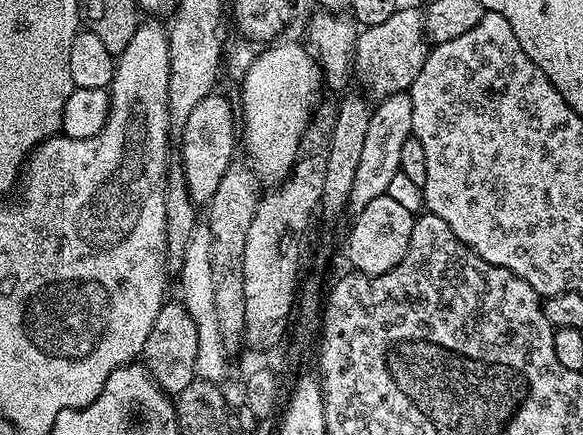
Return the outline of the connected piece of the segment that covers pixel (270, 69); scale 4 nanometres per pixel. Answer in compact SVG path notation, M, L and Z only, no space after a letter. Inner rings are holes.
M283 40L265 47L265 52L259 51L240 78L242 146L254 172L270 184L279 183L291 173L320 88L324 86L323 73L311 51L301 41L300 45L296 40Z

